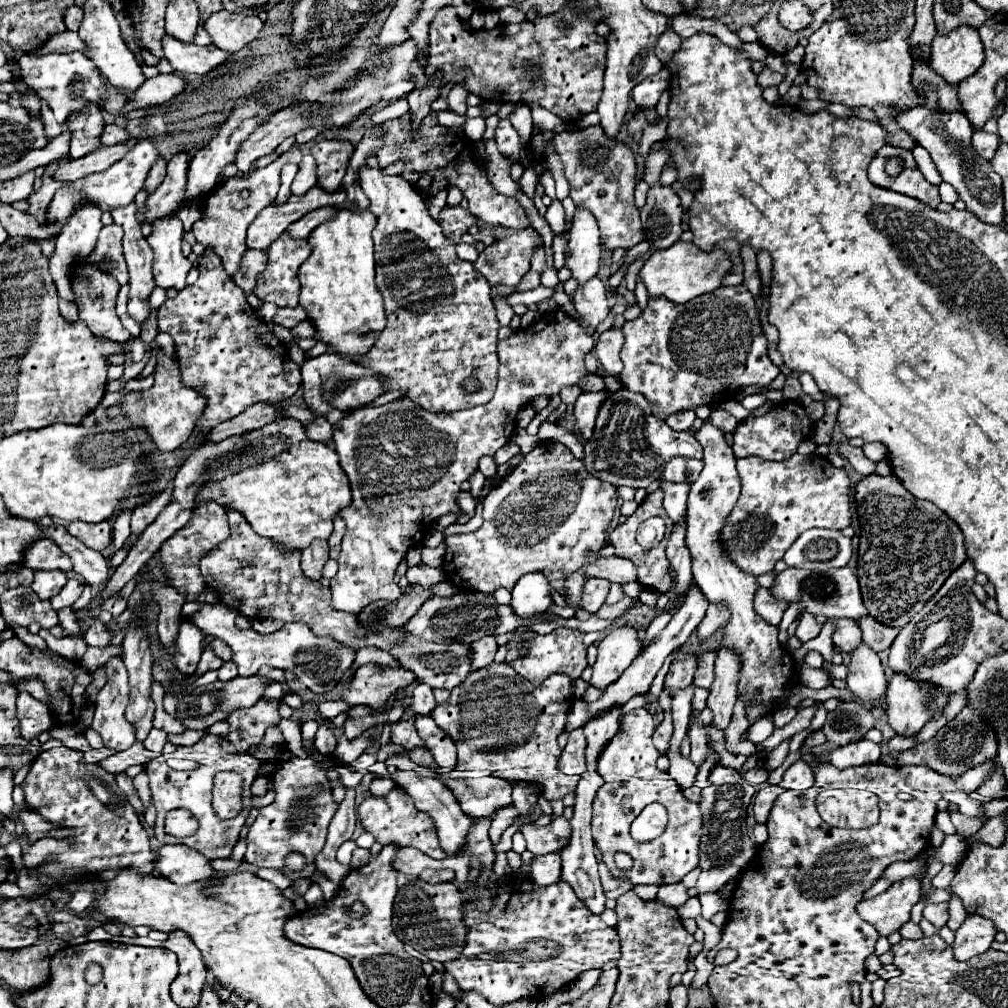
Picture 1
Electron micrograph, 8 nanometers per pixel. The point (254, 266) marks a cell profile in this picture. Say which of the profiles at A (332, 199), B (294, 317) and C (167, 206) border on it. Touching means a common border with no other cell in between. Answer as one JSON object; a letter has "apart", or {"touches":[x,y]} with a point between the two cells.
{"A":{"touches":[254,248]},"B":"apart","C":"apart"}

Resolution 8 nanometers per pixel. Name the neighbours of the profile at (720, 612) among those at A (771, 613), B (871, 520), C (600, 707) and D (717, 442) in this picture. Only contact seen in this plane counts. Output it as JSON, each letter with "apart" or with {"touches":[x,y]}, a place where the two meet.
{"A":"apart","B":"apart","C":{"touches":[703,618]},"D":{"touches":[727,607]}}

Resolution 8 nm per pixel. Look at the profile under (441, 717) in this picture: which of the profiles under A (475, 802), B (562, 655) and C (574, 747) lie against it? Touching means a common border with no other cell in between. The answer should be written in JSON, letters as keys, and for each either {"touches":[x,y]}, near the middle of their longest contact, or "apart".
{"A":{"touches":[501,777]},"B":{"touches":[532,682]},"C":{"touches":[561,770]}}

